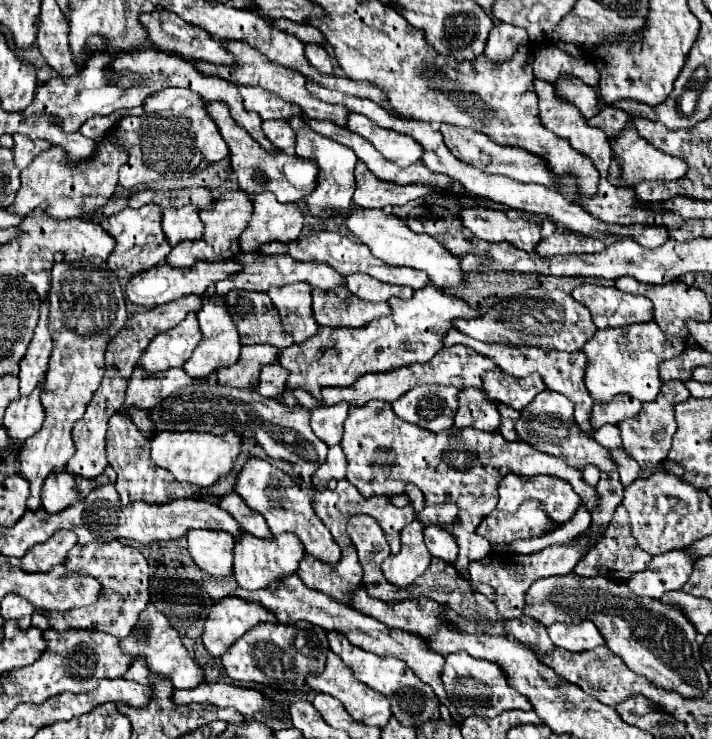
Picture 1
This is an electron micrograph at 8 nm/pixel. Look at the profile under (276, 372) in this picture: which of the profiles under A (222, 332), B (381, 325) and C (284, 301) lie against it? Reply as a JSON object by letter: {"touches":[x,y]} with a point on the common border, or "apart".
{"A":"apart","B":{"touches":[286,378]},"C":"apart"}

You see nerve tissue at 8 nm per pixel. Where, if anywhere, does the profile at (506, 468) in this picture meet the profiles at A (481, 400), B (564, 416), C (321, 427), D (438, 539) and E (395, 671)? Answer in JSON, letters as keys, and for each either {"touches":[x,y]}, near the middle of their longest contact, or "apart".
{"A":{"touches":[476,429]},"B":{"touches":[551,455]},"C":{"touches":[343,424]},"D":{"touches":[456,541]},"E":"apart"}

